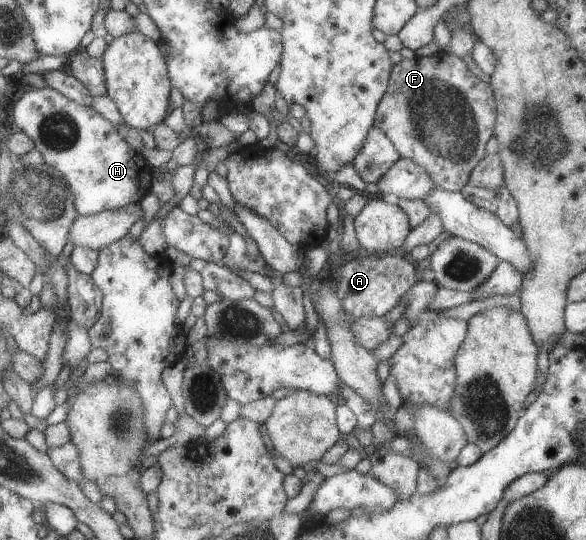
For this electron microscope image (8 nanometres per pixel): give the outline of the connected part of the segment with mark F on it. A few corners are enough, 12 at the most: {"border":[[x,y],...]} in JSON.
{"border":[[441,50],[392,66],[372,126],[457,193],[485,156],[490,84]]}

